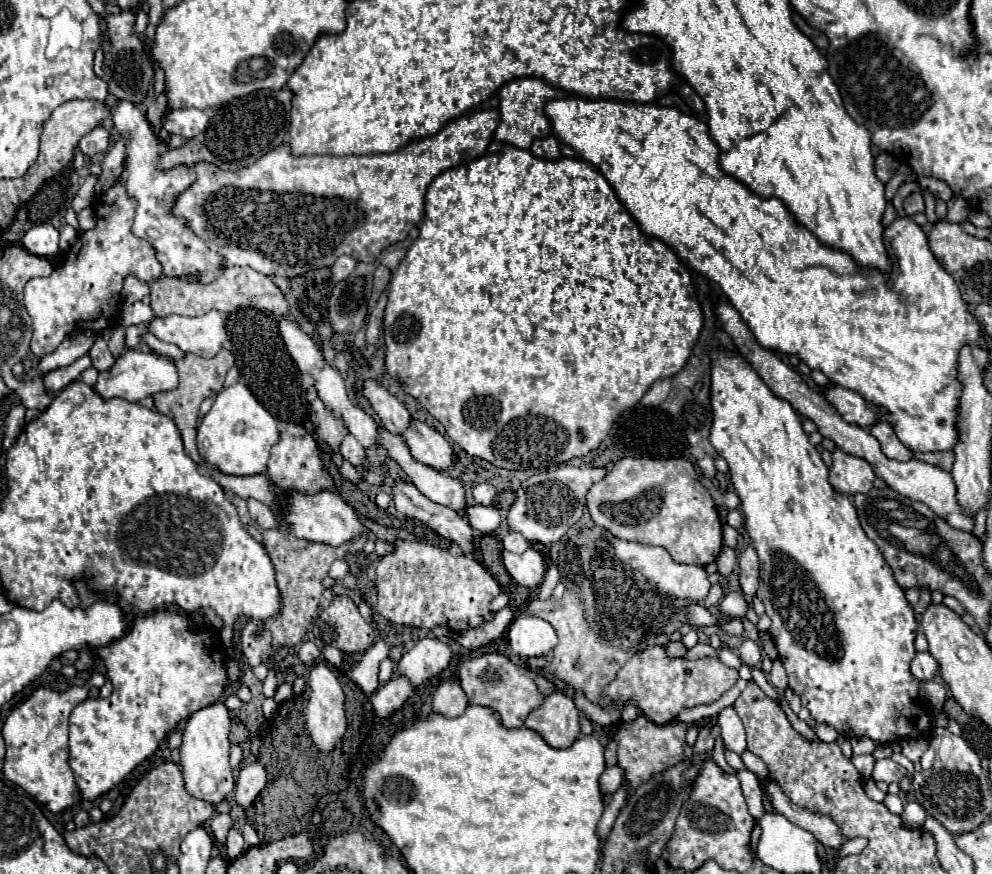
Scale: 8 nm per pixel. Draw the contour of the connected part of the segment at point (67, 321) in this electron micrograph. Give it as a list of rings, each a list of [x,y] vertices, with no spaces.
[[[118,181],[108,189],[96,209],[96,227],[78,235],[76,243],[66,255],[66,261],[56,267],[48,277],[34,277],[26,283],[24,305],[32,319],[34,335],[30,351],[36,357],[44,357],[66,339],[66,335],[78,329],[98,329],[114,325],[120,309],[120,289],[128,273],[148,283],[162,277],[160,263],[156,261],[154,249],[148,241],[136,239],[130,231],[134,219],[136,201],[126,195],[126,189]]]

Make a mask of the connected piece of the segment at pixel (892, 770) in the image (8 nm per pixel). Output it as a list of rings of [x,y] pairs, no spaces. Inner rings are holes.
[[[892,759],[876,761],[874,771],[872,771],[872,779],[886,781],[886,783],[900,783],[906,775],[908,775],[908,771],[902,765],[898,765],[896,761],[892,761]]]

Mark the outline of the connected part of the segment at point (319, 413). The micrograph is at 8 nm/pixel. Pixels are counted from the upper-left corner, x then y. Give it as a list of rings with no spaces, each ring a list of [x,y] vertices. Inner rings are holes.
[[[320,399],[311,403],[310,420],[314,425],[314,435],[318,441],[322,441],[330,451],[338,451],[342,439],[346,437],[346,427],[342,421],[338,421]]]

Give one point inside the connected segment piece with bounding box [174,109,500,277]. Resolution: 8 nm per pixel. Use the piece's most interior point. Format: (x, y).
(283, 216)

